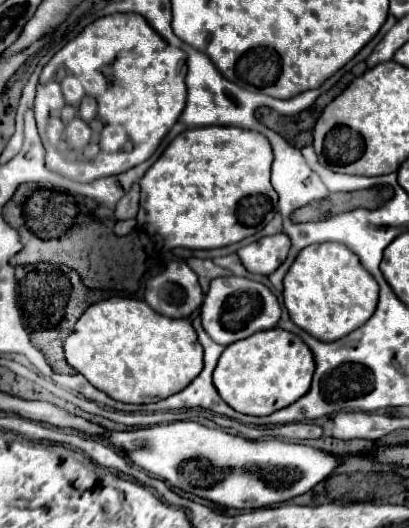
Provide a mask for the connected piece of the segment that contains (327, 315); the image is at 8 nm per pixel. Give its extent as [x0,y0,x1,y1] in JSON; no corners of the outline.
[284,242,378,342]

